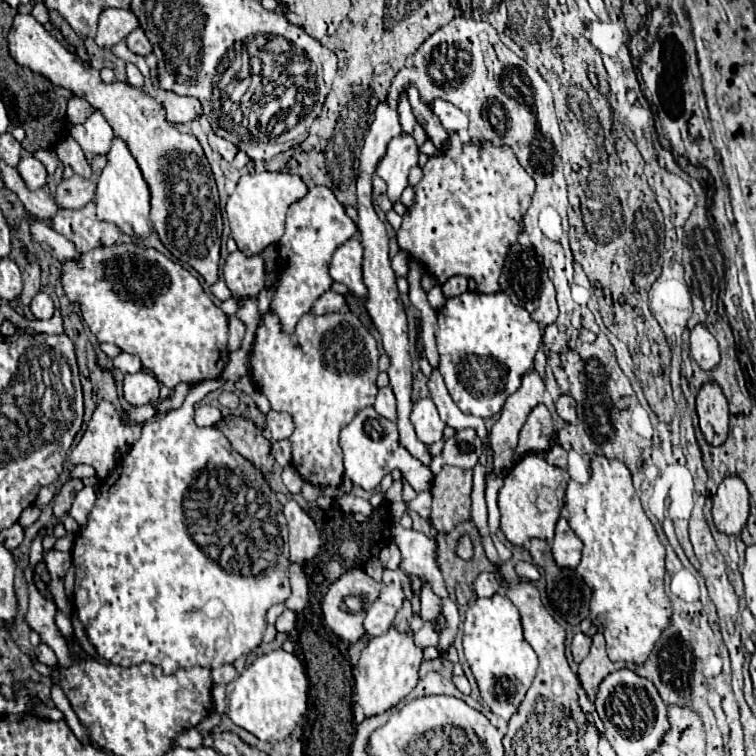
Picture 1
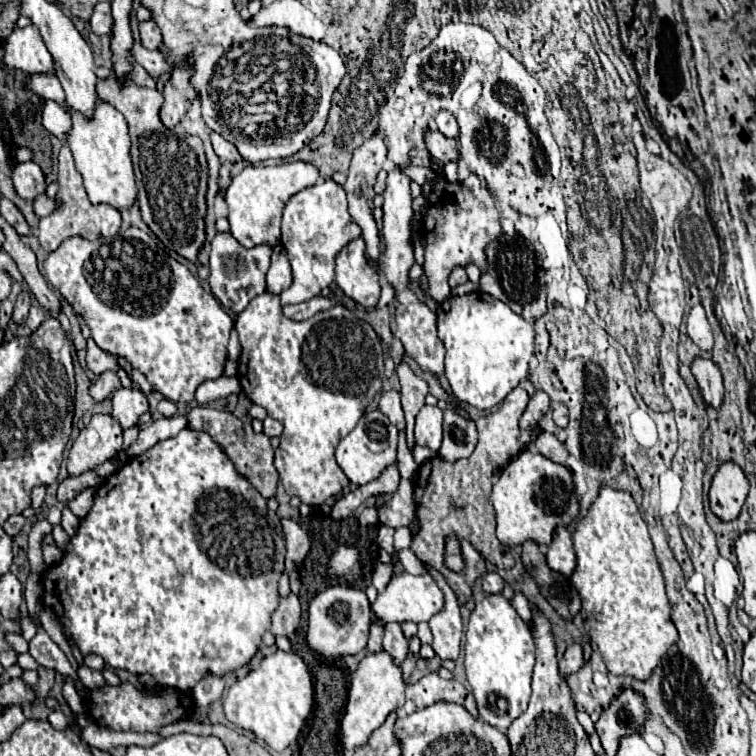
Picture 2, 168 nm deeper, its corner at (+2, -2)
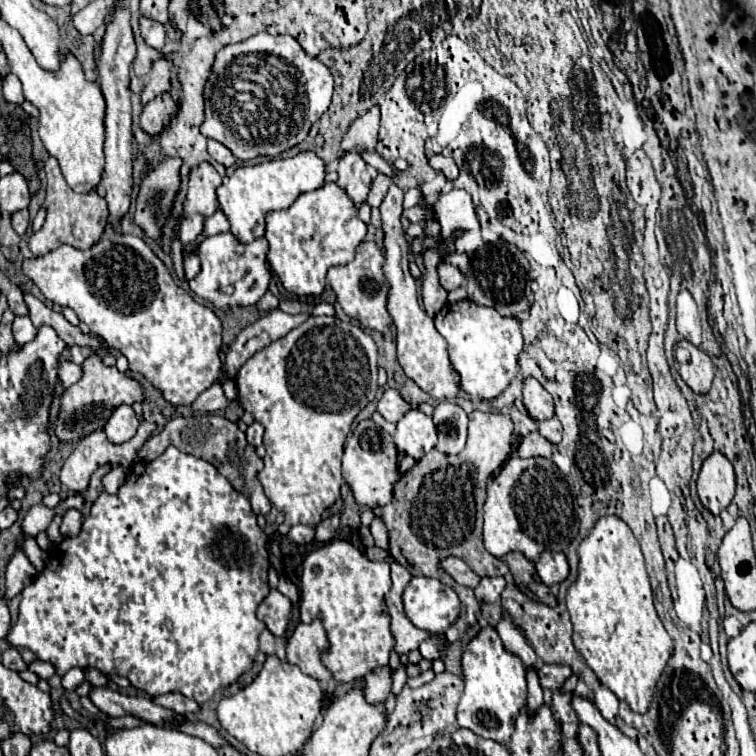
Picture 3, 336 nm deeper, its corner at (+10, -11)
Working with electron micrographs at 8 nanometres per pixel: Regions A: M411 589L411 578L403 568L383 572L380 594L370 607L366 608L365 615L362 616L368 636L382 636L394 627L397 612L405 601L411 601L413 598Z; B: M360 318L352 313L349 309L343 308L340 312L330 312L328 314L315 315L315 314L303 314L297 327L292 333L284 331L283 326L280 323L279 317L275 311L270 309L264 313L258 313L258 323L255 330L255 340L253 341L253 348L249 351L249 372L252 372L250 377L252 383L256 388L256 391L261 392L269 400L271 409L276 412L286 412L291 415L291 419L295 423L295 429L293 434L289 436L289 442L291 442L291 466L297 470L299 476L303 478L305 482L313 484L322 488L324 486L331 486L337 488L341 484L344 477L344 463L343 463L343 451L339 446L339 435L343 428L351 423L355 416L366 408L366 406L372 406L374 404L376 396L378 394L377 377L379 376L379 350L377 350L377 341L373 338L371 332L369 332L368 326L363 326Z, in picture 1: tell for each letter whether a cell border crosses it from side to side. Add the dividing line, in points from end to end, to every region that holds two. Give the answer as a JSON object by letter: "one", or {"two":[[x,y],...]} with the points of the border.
{"A":"one","B":"one"}

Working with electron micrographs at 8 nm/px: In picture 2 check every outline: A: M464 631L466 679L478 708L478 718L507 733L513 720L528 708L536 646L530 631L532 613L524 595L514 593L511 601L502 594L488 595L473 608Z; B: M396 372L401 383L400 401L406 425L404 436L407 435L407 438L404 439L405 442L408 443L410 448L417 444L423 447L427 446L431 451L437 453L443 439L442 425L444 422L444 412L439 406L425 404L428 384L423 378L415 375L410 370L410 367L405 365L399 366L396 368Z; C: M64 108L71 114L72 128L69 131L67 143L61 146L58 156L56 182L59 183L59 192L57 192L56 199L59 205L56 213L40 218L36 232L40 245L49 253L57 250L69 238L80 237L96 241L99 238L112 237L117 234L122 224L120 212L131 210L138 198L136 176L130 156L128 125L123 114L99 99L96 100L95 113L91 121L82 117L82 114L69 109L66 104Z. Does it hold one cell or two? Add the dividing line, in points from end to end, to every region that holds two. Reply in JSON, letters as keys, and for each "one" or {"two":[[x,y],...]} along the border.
{"A":{"two":[[511,601],[510,604],[516,613],[528,626]]},"B":{"two":[[425,404],[414,417],[413,440],[415,444]]},"C":{"two":[[65,143],[72,152],[88,199],[95,205],[108,204],[119,213]]}}

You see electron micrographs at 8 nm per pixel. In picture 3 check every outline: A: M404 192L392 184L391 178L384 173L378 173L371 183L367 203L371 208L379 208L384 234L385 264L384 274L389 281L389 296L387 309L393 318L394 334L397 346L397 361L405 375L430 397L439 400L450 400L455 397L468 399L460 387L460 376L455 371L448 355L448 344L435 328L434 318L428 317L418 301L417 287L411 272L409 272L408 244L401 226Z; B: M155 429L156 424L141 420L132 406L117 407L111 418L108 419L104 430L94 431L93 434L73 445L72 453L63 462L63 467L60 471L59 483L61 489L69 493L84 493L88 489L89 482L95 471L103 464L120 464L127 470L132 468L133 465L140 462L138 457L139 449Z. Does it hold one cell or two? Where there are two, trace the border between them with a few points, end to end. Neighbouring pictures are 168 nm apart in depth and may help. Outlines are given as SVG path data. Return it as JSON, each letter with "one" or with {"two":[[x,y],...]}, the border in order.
{"A":{"two":[[391,183],[384,195],[379,207]]},"B":{"two":[[140,419],[137,430],[131,438],[118,444],[111,442],[105,436],[104,430]]}}

